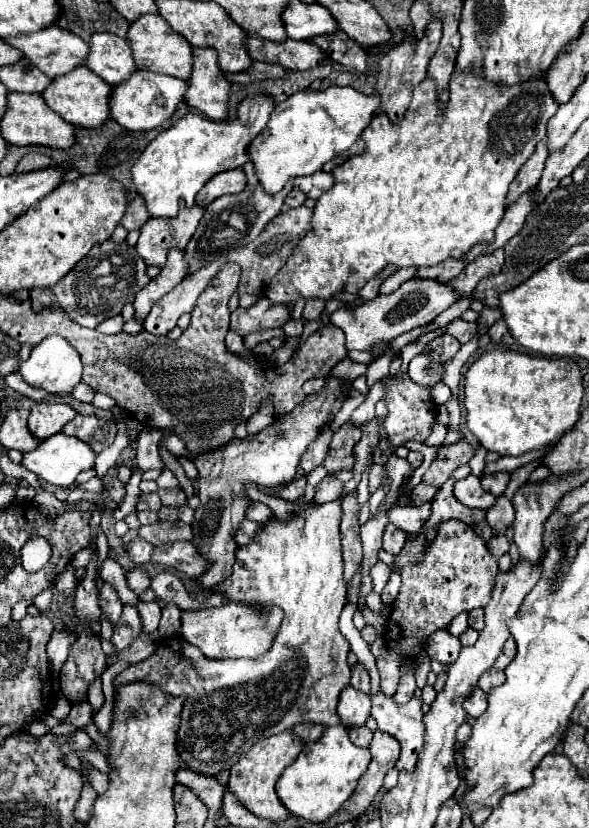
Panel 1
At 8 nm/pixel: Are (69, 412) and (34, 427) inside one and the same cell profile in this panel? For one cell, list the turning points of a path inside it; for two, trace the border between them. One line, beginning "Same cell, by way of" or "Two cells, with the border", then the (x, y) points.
Same cell, by way of (49, 420), (34, 417)

